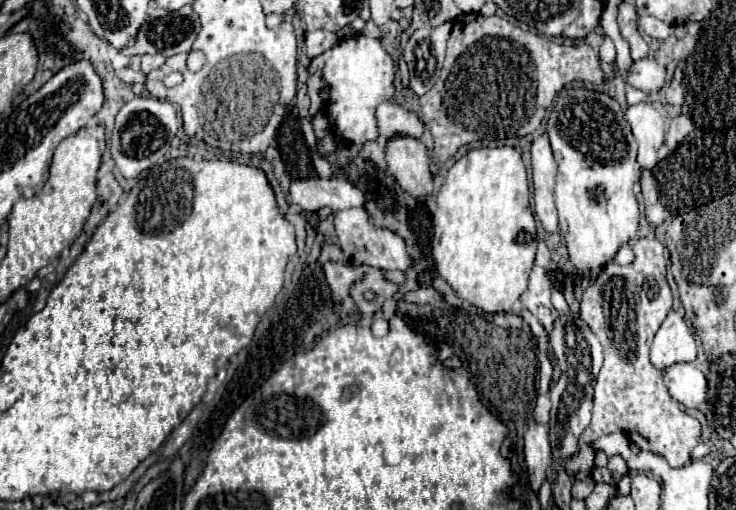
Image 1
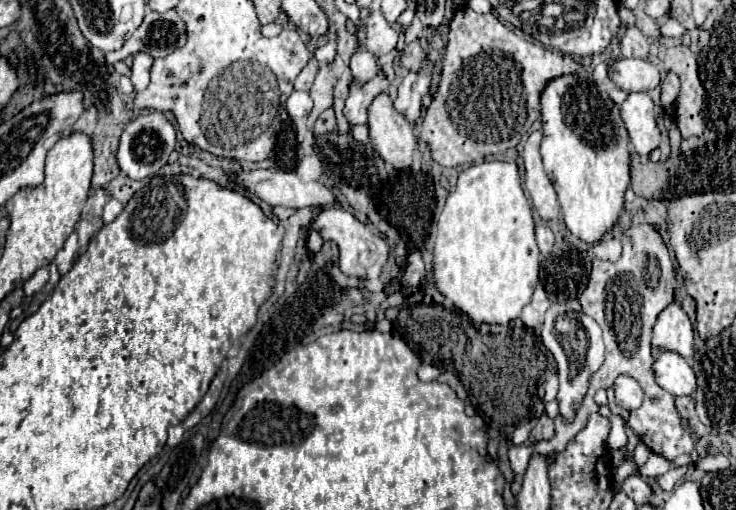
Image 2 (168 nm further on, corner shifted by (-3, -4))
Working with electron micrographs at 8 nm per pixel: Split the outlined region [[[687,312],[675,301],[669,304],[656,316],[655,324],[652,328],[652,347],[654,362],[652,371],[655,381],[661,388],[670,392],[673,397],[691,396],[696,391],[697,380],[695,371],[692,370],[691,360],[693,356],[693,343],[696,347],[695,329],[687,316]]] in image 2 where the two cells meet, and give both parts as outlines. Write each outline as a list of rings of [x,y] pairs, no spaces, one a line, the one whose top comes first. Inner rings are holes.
[[[675,301],[656,316],[652,328],[652,347],[677,352],[688,360],[693,360],[693,343],[696,347],[695,329],[687,312]]]
[[[667,349],[653,350],[653,355],[652,371],[657,384],[673,397],[693,395],[697,380],[690,360]]]

